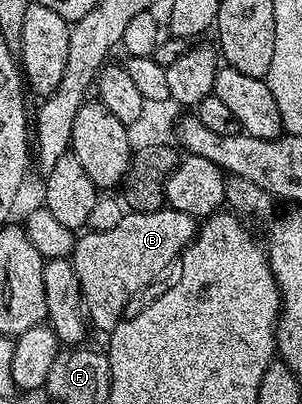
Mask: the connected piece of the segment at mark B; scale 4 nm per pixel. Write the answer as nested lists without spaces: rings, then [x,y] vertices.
[[[166,206],[157,212],[126,211],[112,230],[82,231],[71,249],[71,259],[88,323],[102,334],[112,332],[126,315],[129,299],[180,257],[197,235],[198,227],[194,217]]]

